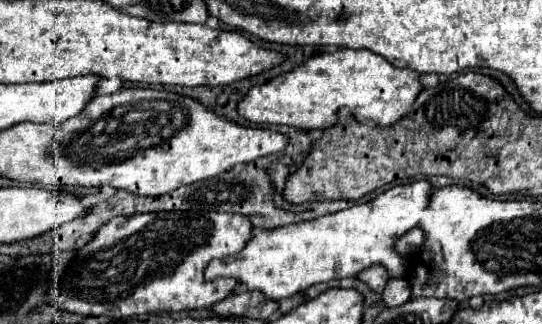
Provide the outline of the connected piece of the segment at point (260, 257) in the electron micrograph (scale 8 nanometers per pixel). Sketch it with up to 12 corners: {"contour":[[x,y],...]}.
{"contour":[[432,185],[254,231],[204,279],[278,301],[384,265]]}

